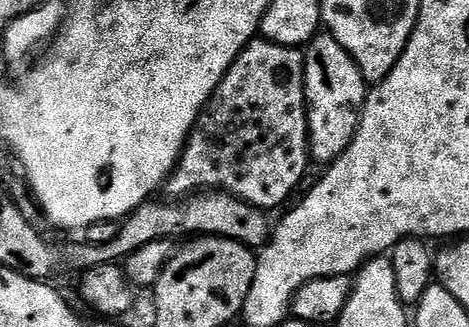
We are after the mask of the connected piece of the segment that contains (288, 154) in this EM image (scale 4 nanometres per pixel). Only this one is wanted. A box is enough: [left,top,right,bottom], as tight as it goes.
[165,40,309,212]

